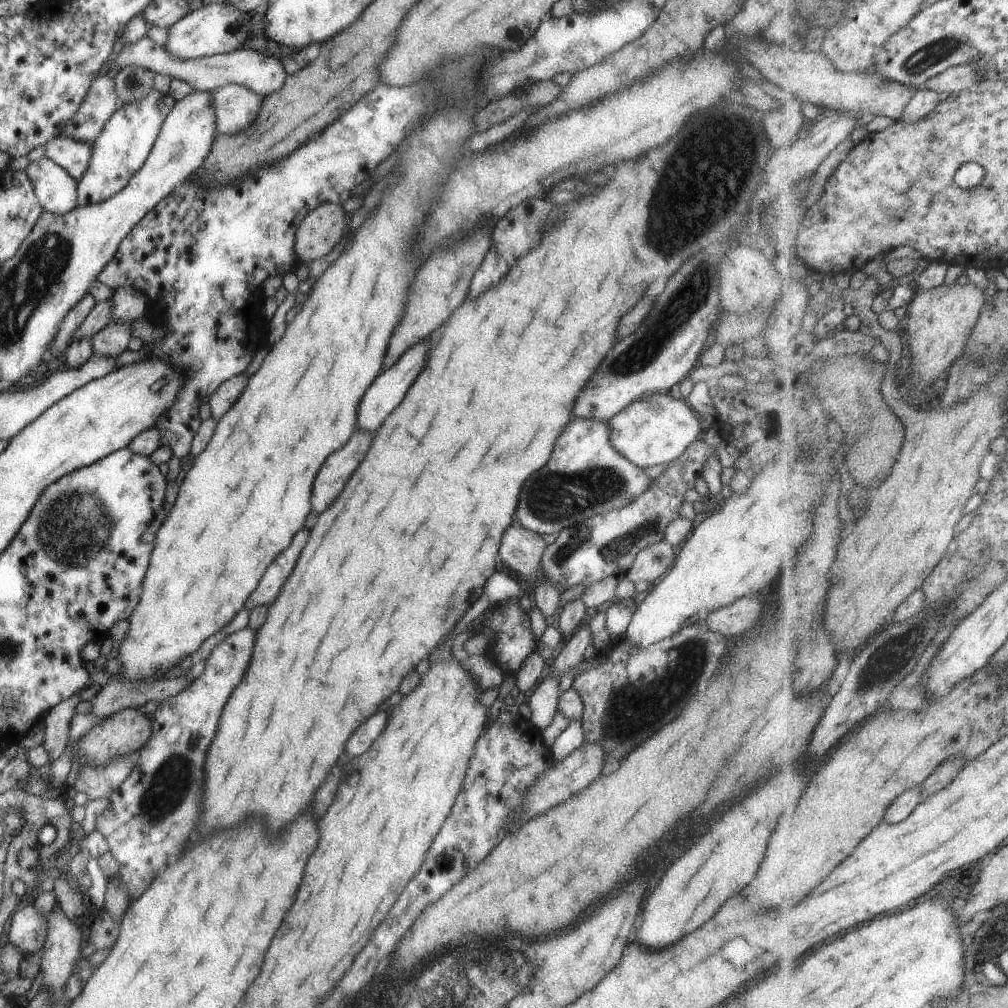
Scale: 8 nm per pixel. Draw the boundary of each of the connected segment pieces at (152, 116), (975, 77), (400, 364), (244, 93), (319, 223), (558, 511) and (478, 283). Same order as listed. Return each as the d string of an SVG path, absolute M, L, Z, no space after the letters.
M153 90L146 93L143 97L128 105L118 106L113 114L105 121L101 132L91 142L91 154L88 160L88 167L77 181L76 188L76 206L86 205L89 203L98 203L108 199L110 196L117 194L133 176L136 170L141 168L143 162L149 154L155 137L158 135L161 123L165 120L175 100L171 95L165 92Z
M959 65L949 68L948 71L942 72L940 75L931 77L922 86L925 89L931 89L936 93L948 92L958 93L968 89L973 83L985 80L981 77L972 65Z
M421 340L419 344L413 344L413 348L409 348L407 352L403 352L401 358L399 358L391 368L387 368L385 372L381 372L381 374L373 380L373 384L365 390L365 394L363 394L363 398L361 398L361 402L359 402L359 408L357 408L357 410L359 410L359 412L357 412L357 428L367 430L367 432L379 428L379 424L381 424L381 422L385 420L385 416L401 402L401 398L403 398L403 394L407 392L409 384L413 384L415 376L417 376L417 374L421 372L421 368L425 366L427 350L429 350L427 340Z
M237 83L212 90L214 123L220 135L235 135L252 126L264 98Z
M321 203L305 215L294 234L294 253L299 262L323 258L343 236L348 211L341 205Z
M573 418L562 428L545 466L523 482L513 524L540 536L555 534L589 517L623 508L645 492L652 480L609 444L606 421Z
M493 246L489 247L485 256L483 256L481 264L473 272L467 299L471 300L479 293L486 291L491 284L496 285L506 271L507 265L505 261L495 252Z

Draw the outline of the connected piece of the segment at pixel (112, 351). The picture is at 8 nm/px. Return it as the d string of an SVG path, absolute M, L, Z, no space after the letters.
M111 321L100 328L90 339L92 352L104 357L119 355L126 349L131 337L130 324L123 321Z

